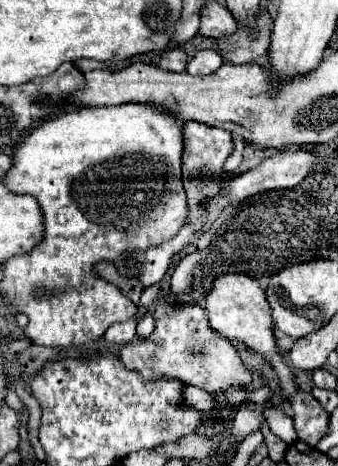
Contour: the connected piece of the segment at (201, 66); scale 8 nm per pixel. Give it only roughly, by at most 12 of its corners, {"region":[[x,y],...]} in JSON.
{"region":[[208,49],[198,51],[186,71],[206,77],[218,71],[222,57]]}

